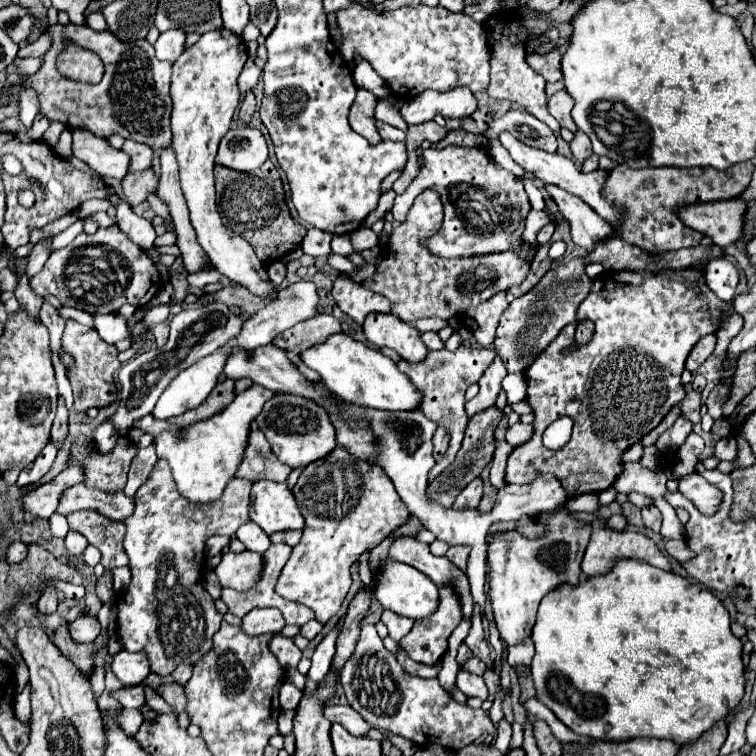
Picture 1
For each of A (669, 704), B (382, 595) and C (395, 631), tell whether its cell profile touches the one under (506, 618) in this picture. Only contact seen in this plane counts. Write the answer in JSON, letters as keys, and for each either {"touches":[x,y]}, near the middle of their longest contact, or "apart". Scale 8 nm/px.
{"A":{"touches":[546,595]},"B":"apart","C":"apart"}

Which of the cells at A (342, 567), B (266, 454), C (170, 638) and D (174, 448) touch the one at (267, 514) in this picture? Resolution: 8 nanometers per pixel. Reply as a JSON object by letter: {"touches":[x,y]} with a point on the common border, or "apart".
{"A":{"touches":[299,509]},"B":{"touches":[271,480]},"C":{"touches":[250,501]},"D":"apart"}

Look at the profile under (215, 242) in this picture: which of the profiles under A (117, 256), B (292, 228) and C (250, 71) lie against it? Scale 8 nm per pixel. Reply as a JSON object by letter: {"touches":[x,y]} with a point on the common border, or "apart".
{"A":"apart","B":{"touches":[230,226]},"C":{"touches":[239,76]}}

